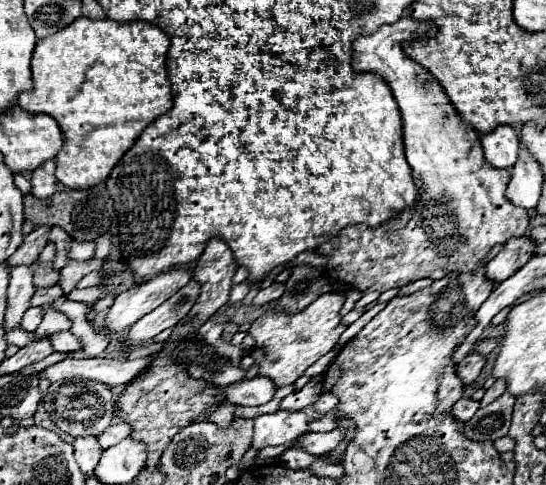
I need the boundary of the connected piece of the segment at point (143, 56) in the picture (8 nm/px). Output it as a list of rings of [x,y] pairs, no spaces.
[[[77,18],[73,24],[69,24],[69,28],[63,28],[61,32],[57,32],[57,36],[47,36],[45,40],[39,40],[33,52],[33,60],[31,60],[31,76],[33,76],[33,90],[31,92],[21,92],[21,96],[17,98],[19,106],[23,110],[29,112],[43,112],[49,114],[57,120],[61,132],[63,132],[63,140],[65,146],[63,150],[55,156],[57,162],[57,170],[55,170],[55,178],[65,188],[91,188],[97,186],[101,182],[105,182],[113,170],[113,166],[121,160],[121,156],[135,144],[135,140],[139,138],[139,134],[153,122],[157,120],[161,114],[171,110],[171,86],[169,86],[169,78],[167,78],[167,50],[169,50],[169,38],[167,34],[159,28],[153,26],[151,22],[113,22],[113,20],[89,20],[89,18]]]

